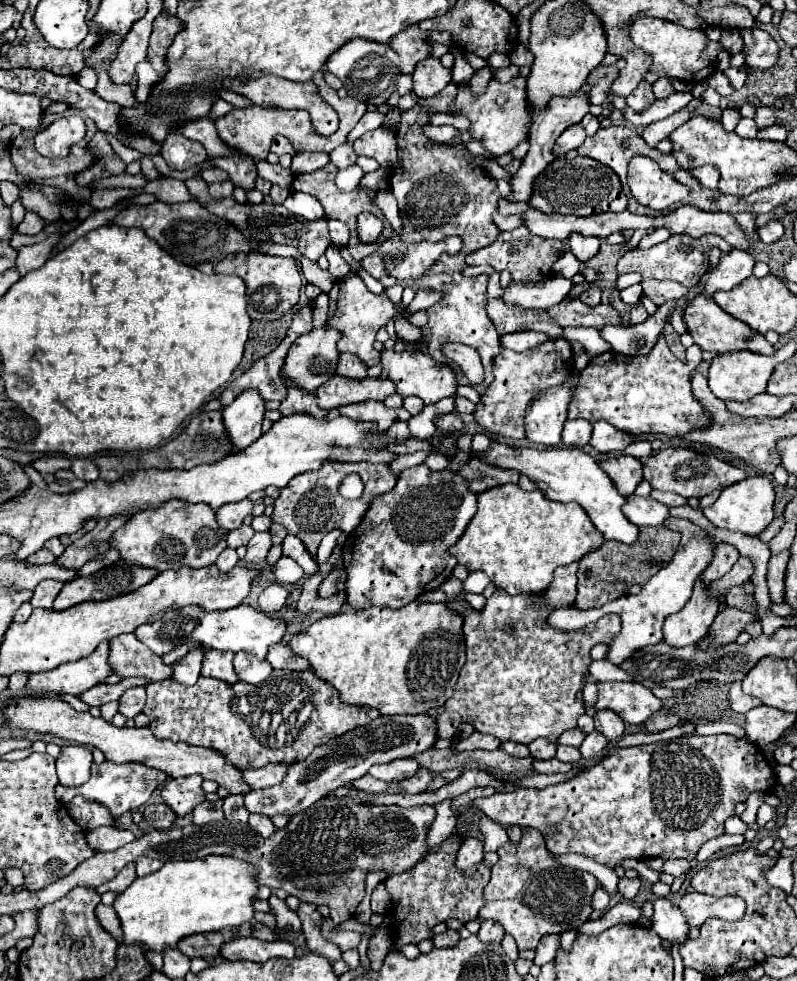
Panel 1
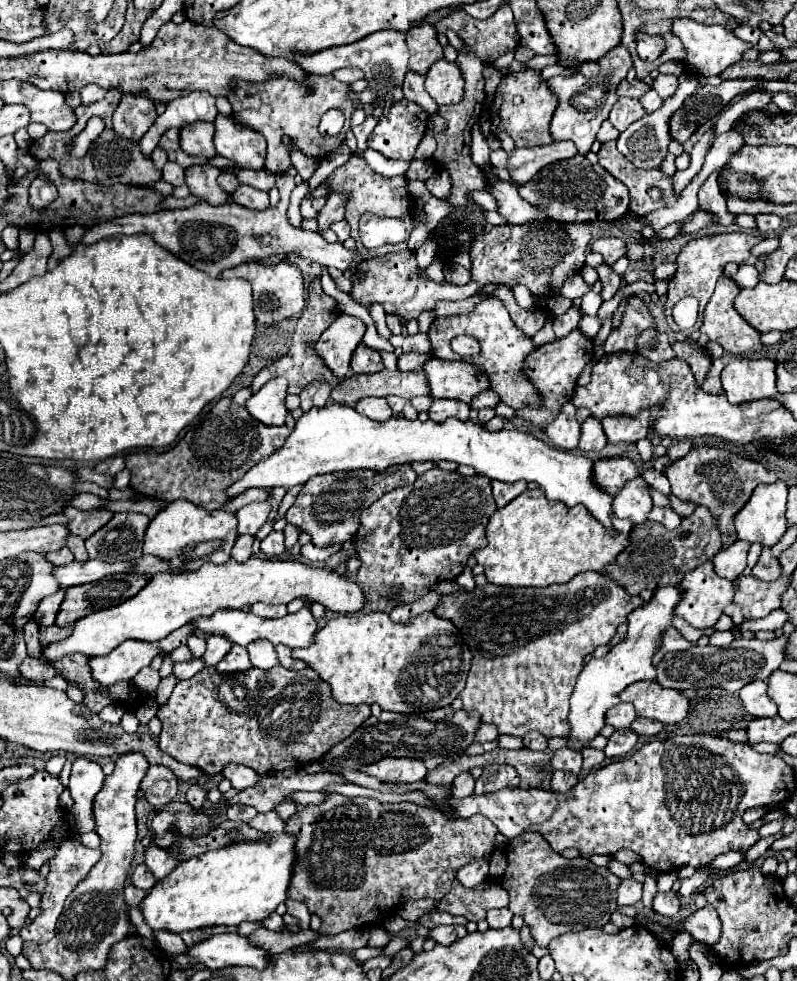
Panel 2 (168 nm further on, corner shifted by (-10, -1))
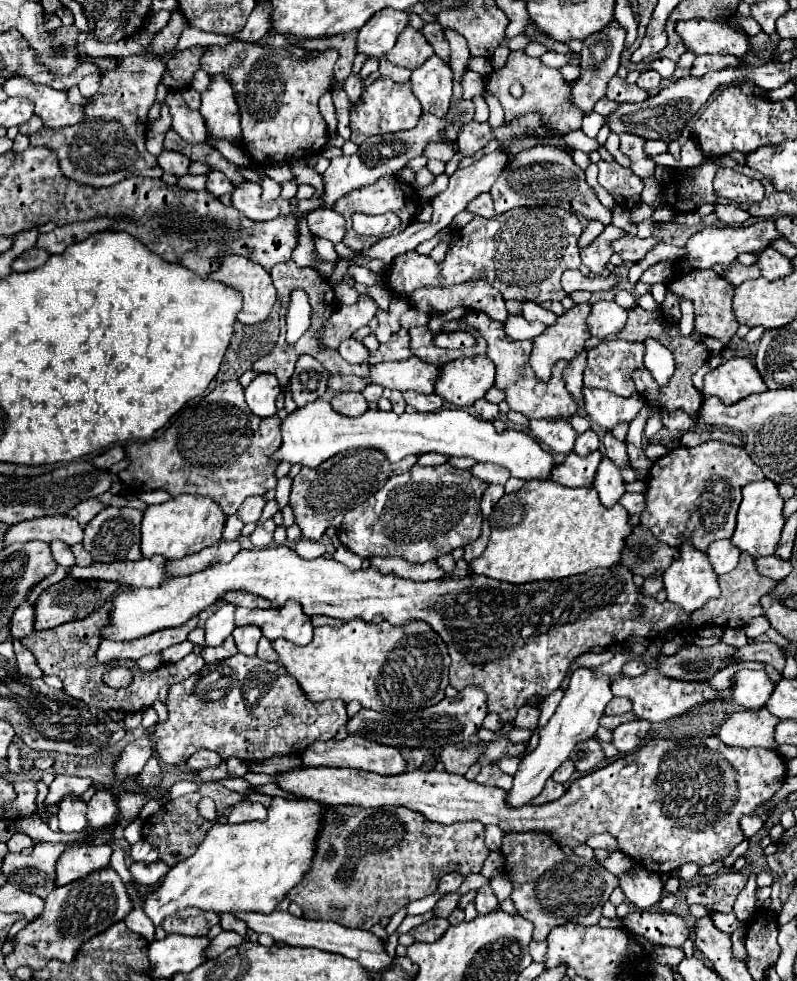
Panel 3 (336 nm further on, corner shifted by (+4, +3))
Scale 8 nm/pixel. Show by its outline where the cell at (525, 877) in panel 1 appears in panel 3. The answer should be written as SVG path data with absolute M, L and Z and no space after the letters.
M507 833L503 835L501 855L505 857L505 873L513 881L511 901L521 917L535 925L533 941L545 941L547 933L561 923L597 925L601 907L611 891L619 887L617 875L609 873L601 863L577 855L565 855L557 843L545 833Z

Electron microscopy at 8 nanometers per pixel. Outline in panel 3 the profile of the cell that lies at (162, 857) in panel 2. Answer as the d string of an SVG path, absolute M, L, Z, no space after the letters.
M137 841L135 845L131 845L129 855L133 857L133 861L141 861L141 863L155 863L155 861L159 861L157 849L151 847L147 841Z

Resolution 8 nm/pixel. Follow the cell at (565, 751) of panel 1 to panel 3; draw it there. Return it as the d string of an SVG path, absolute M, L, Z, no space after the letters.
M587 739L587 741L579 743L569 757L573 759L577 771L581 771L581 773L595 771L601 765L601 761L605 759L605 755L603 755L597 739Z

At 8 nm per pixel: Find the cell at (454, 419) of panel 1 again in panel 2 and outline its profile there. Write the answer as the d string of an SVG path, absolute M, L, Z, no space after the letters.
M433 399L431 407L429 407L429 417L437 423L441 423L443 419L449 417L457 417L457 419L469 419L469 405L457 399Z

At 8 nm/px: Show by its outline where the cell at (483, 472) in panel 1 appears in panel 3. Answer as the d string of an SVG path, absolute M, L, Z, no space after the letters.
M487 485L485 493L483 493L483 499L481 499L481 511L483 511L483 517L487 517L493 509L493 505L505 495L503 491L503 485Z

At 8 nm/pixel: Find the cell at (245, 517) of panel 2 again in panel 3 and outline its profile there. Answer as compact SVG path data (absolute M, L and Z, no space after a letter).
M249 497L249 499L245 499L245 503L241 503L241 507L237 509L237 515L243 523L255 523L259 519L263 507L265 507L263 497Z

